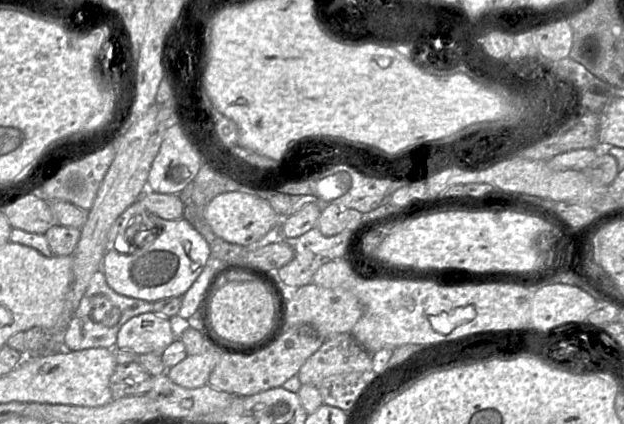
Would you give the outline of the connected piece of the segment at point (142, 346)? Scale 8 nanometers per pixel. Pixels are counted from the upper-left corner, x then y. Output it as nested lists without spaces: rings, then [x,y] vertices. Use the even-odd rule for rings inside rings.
[[[147,312],[129,319],[118,331],[116,347],[130,349],[137,355],[162,355],[178,338],[178,324],[173,320]]]

